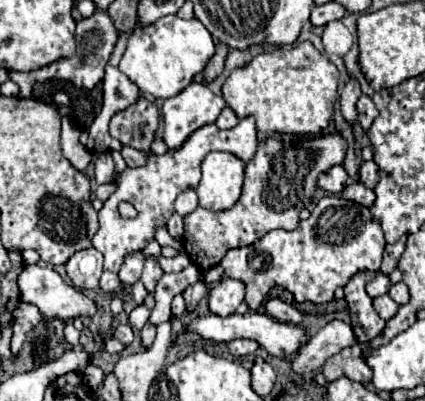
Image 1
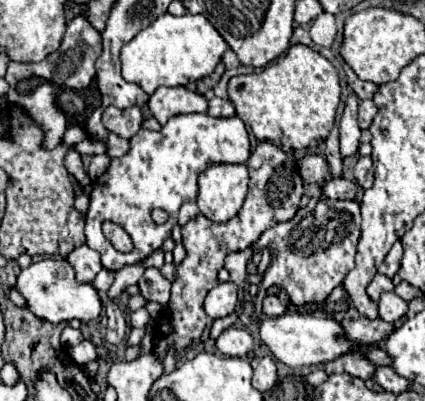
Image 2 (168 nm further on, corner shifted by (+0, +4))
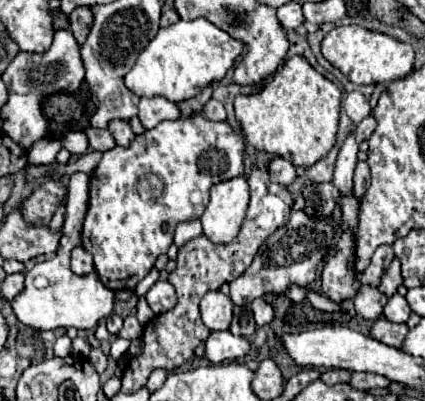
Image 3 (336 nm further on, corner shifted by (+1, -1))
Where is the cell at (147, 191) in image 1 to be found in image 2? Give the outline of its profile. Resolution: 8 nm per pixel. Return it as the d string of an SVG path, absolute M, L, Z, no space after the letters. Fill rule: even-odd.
M180 114L168 120L166 126L162 126L160 132L150 132L150 130L140 130L132 140L130 140L130 152L124 154L122 158L112 158L110 168L106 170L104 176L94 180L94 188L90 194L90 208L86 214L86 246L90 246L92 250L102 254L102 266L106 270L120 270L122 266L128 264L136 264L142 262L152 250L160 248L162 242L170 236L172 226L178 220L178 210L184 202L188 200L196 200L198 194L198 174L212 162L234 162L234 164L244 164L250 156L250 140L248 140L248 130L246 124L238 118L212 118L208 114ZM154 208L162 208L168 212L168 220L166 224L158 226L152 222L150 212ZM104 220L112 220L116 224L120 224L132 238L134 242L134 250L128 254L118 252L102 234L102 222Z

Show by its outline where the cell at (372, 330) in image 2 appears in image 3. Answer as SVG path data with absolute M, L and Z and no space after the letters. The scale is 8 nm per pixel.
M379 317L379 319L373 323L371 337L375 337L377 341L381 341L381 343L385 343L385 345L399 347L399 345L403 345L403 337L407 335L407 331L409 331L407 325L399 325L399 323L387 321L385 317Z

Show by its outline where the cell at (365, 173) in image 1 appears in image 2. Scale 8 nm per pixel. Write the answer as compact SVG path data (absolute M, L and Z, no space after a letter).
M360 156L360 160L354 166L354 176L356 176L356 182L364 190L374 184L374 172L372 172L372 158L370 156Z

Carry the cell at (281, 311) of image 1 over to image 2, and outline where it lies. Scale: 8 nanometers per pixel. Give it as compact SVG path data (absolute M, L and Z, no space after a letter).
M266 296L264 298L264 314L266 316L282 316L286 312L286 306L278 300L278 296Z

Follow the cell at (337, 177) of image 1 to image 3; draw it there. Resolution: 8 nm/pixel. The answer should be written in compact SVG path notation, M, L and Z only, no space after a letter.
M273 157L273 159L269 161L267 169L269 169L271 181L281 183L281 185L289 185L289 183L293 183L295 177L297 177L297 169L295 169L287 159L283 159L283 157Z

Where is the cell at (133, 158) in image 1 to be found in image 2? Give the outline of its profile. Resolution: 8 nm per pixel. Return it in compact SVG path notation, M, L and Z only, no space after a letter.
M108 134L108 140L106 140L106 146L108 146L108 156L116 158L116 156L124 156L124 152L128 152L130 148L130 142L116 136L116 134Z

